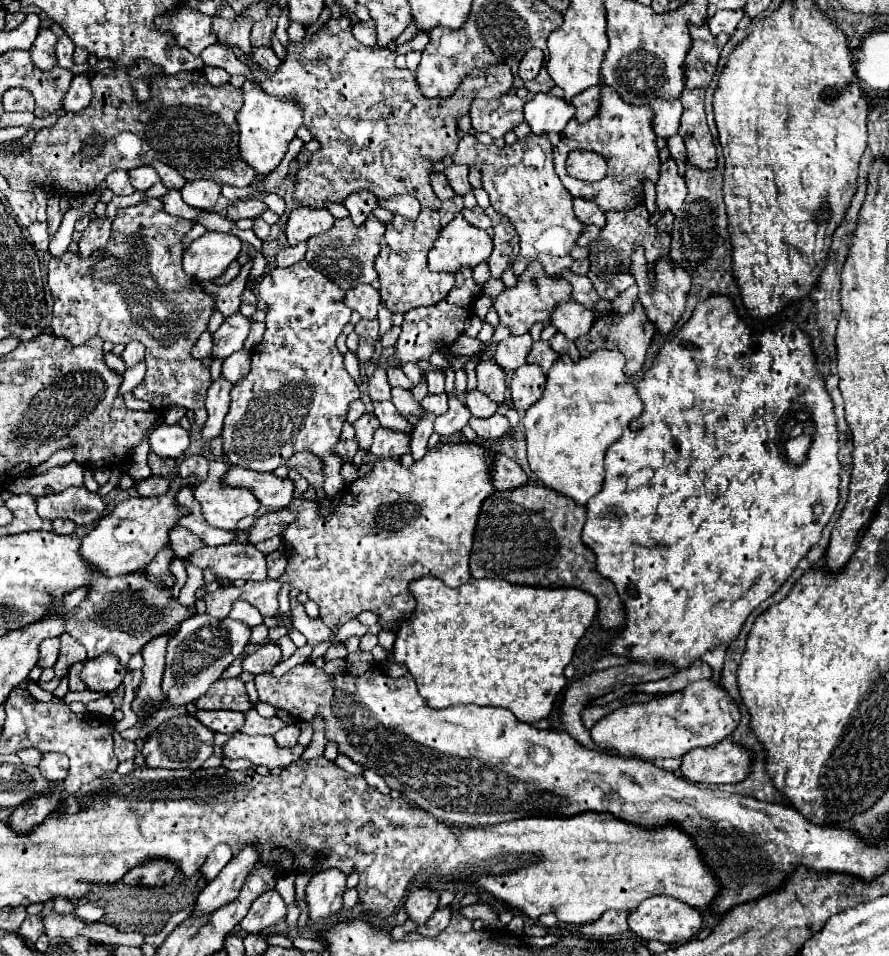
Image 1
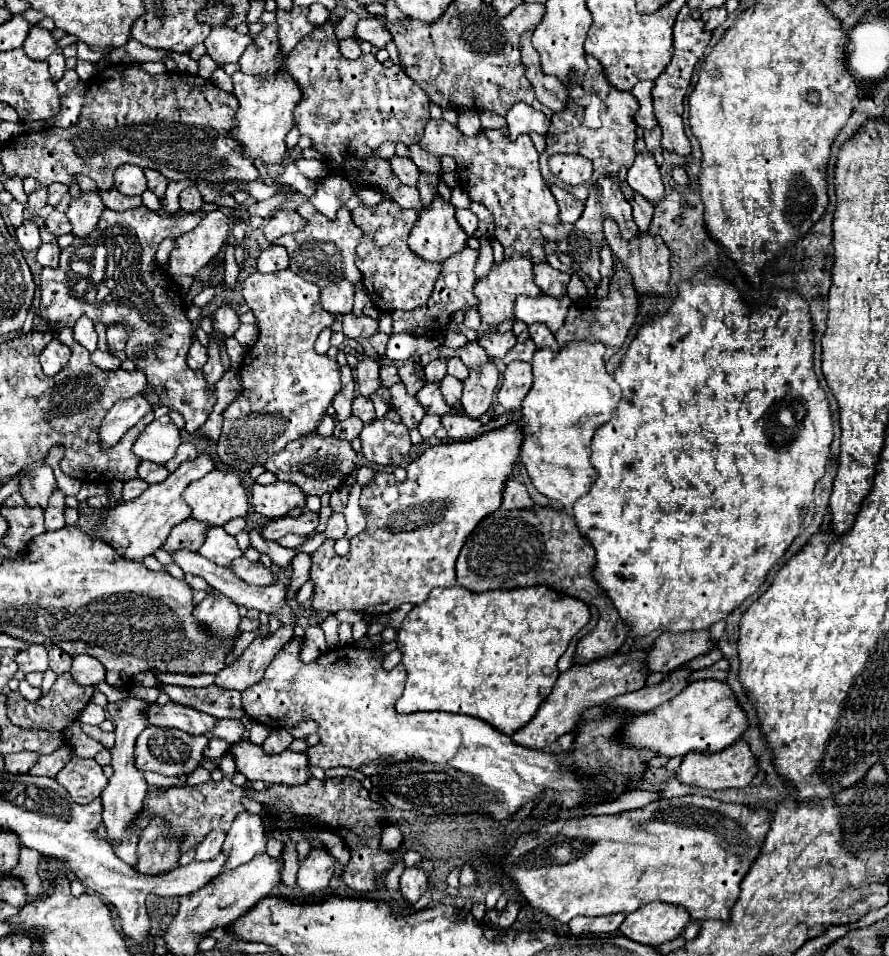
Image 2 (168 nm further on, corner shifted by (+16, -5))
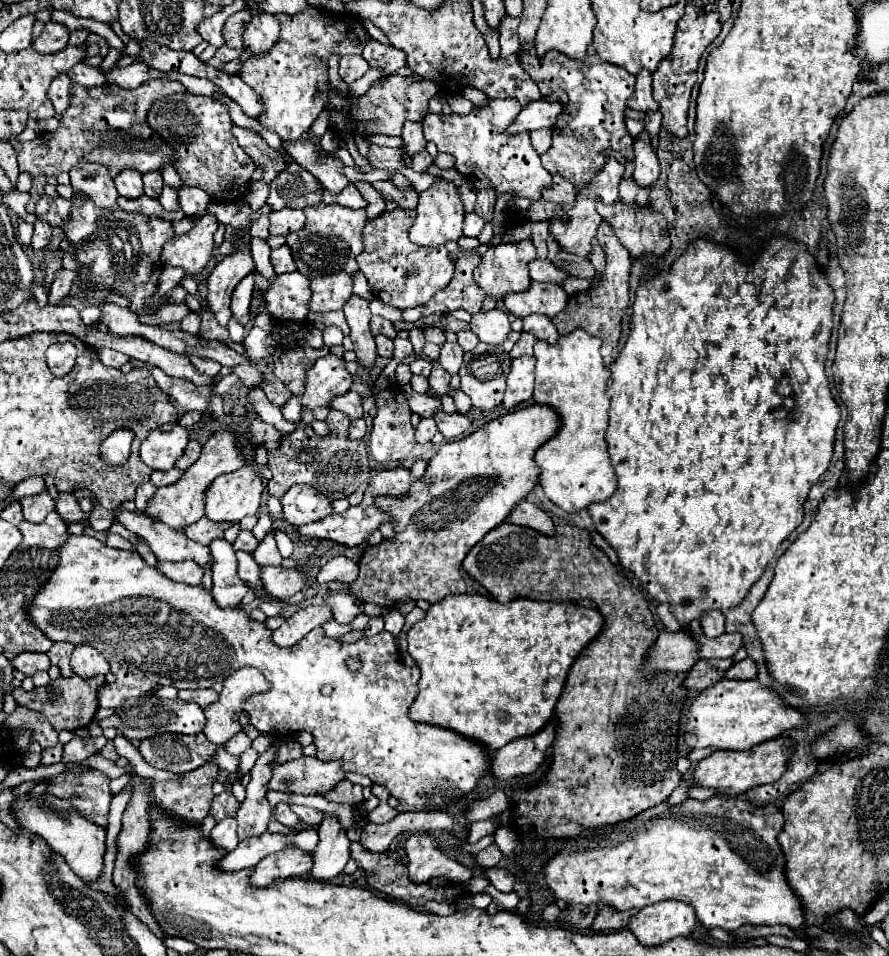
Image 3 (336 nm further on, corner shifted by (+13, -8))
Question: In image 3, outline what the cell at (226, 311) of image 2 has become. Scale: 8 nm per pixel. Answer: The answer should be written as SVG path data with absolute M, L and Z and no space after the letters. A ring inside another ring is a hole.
M253 273L247 275L233 291L231 299L231 313L241 325L249 323L249 303L251 303L251 293L253 293Z

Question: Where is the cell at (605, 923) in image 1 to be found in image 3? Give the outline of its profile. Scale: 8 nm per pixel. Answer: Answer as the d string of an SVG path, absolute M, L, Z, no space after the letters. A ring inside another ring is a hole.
M599 907L597 915L591 923L591 931L595 933L603 933L603 931L619 931L625 929L629 923L629 917L633 915L633 911L615 911L615 909L607 909L607 907Z

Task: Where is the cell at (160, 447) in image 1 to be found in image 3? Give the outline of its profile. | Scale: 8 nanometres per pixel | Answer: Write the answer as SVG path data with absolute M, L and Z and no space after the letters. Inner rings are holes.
M167 423L153 429L141 443L139 455L145 465L159 471L169 471L187 447L187 429L179 423Z

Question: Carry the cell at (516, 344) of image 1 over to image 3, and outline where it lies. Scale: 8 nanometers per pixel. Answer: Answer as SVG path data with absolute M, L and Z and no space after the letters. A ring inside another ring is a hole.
M493 309L487 313L475 313L471 321L471 331L479 337L479 341L487 345L503 345L511 333L511 323L503 309Z

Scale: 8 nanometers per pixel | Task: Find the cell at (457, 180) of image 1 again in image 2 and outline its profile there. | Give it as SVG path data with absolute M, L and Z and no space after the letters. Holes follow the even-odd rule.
M412 144L408 146L410 150L410 158L412 162L422 170L422 172L428 172L428 174L440 174L440 158L438 156L432 156L428 154L426 150L422 150L418 144Z

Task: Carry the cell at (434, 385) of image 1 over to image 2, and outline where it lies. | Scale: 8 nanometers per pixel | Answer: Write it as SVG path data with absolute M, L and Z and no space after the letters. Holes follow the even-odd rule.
M436 358L432 360L424 372L426 372L426 380L428 382L440 382L444 376L446 376L446 364L448 364L448 358Z

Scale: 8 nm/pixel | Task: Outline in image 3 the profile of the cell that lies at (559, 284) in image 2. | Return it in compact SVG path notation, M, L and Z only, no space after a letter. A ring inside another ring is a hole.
M535 259L535 261L531 261L529 273L531 273L531 279L533 279L533 281L553 283L553 285L563 285L563 281L569 277L565 269L555 267L549 259L545 259L545 261Z

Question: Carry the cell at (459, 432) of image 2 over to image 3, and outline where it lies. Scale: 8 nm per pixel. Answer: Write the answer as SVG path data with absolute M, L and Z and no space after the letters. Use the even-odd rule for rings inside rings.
M443 411L435 413L435 421L437 421L437 427L439 431L443 433L445 439L461 439L469 433L469 427L471 427L471 421L465 417L465 415L447 415Z

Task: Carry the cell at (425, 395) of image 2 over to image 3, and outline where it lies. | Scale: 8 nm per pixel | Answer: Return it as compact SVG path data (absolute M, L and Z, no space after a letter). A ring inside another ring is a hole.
M435 361L433 363L433 371L429 375L429 383L431 383L431 395L433 397L443 397L449 393L449 381L451 381L451 375Z

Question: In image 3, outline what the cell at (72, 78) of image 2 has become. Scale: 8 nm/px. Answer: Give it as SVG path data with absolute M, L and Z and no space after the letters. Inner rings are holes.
M77 63L67 71L71 83L77 83L81 87L97 87L105 83L105 75L97 67L89 67L85 63Z

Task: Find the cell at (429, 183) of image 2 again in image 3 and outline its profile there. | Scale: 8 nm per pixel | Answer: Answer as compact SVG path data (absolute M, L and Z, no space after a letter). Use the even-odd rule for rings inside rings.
M421 151L421 153L413 155L413 157L411 157L411 161L413 161L411 169L413 169L413 171L417 171L417 173L425 173L425 171L427 171L427 165L431 165L431 163L433 163L433 159L431 159L431 155L429 155L427 151Z

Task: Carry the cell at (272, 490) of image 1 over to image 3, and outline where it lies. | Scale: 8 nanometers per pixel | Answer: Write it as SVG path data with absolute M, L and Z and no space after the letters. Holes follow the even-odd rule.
M293 485L283 497L283 515L291 525L305 525L331 515L331 501L309 485Z

